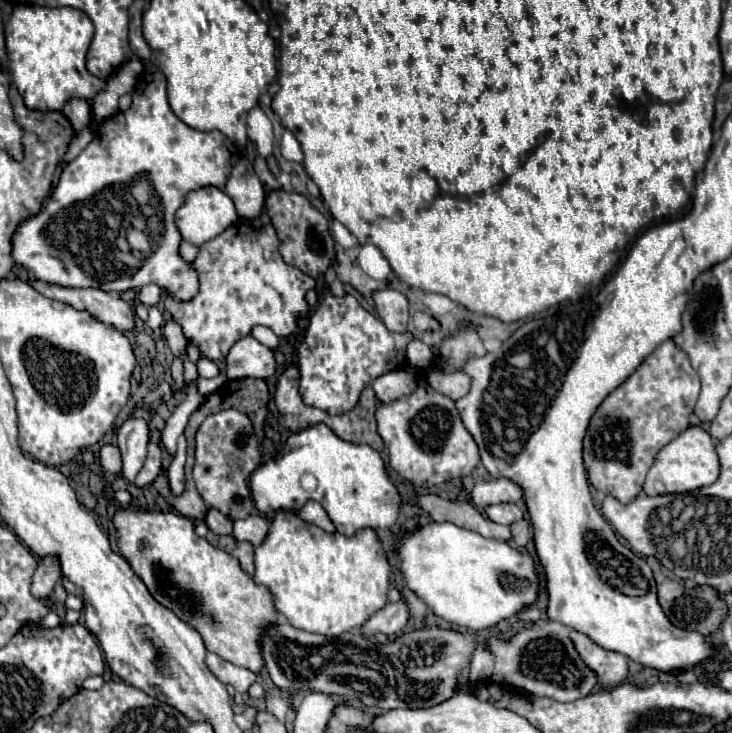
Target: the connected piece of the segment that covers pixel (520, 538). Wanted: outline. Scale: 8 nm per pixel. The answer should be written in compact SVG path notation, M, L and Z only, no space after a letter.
M519 520L519 522L513 522L513 540L517 546L527 546L527 542L531 540L531 534L529 534L529 524L525 520Z

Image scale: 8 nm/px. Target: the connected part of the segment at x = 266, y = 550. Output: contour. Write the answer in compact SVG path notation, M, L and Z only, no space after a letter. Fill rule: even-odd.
M277 512L271 522L269 534L261 546L255 548L255 576L257 584L263 584L273 594L273 604L279 614L283 614L289 624L297 630L323 634L335 638L361 624L387 604L389 592L389 564L379 552L381 544L371 528L357 530L353 536L343 536L339 532L325 532L305 520L295 512Z

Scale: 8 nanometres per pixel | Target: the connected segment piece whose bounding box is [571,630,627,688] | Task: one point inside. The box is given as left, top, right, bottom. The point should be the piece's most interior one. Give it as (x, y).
(611, 667)

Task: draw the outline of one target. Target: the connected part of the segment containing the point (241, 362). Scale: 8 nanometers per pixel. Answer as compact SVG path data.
M253 336L241 338L227 354L227 378L269 378L275 374L271 348L259 344Z

